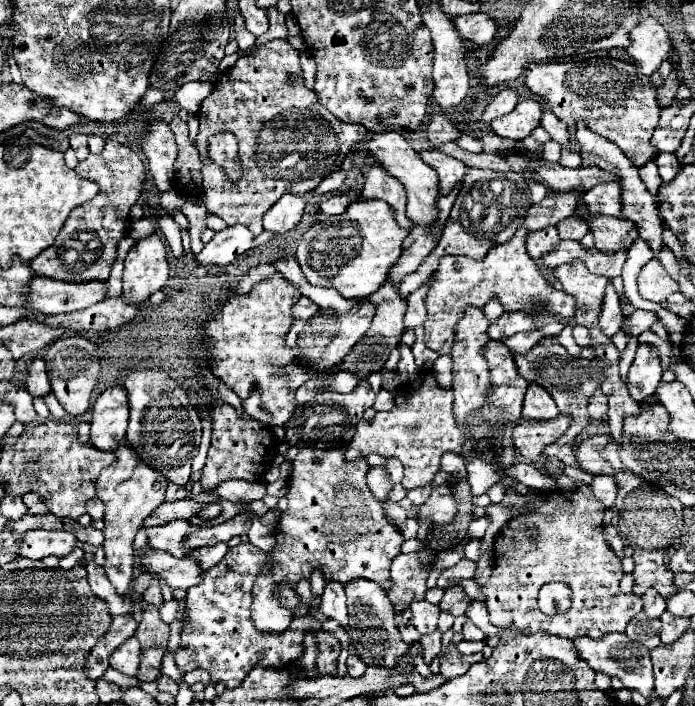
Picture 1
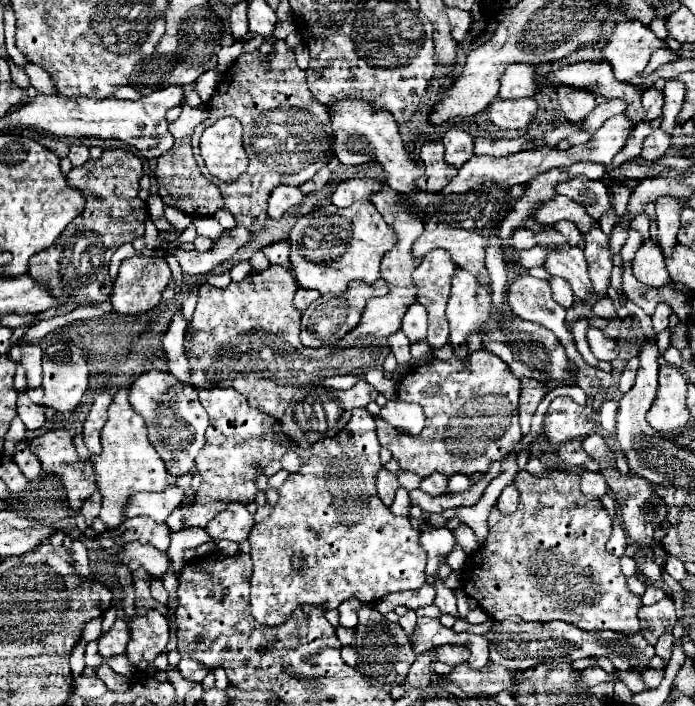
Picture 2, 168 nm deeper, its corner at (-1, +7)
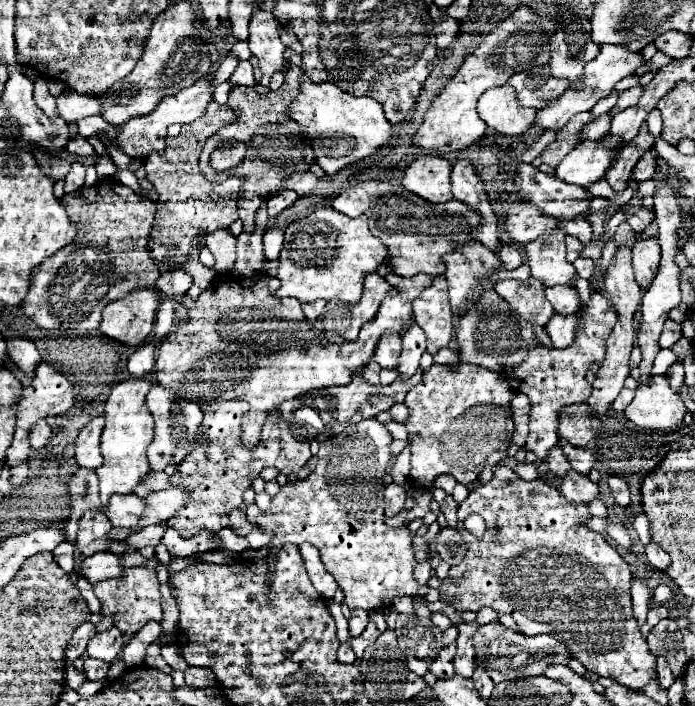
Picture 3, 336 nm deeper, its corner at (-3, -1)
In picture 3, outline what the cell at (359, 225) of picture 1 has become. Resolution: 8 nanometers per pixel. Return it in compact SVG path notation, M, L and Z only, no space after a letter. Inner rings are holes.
M320 208L314 210L312 214L298 218L292 222L286 232L284 232L284 244L278 256L278 274L276 278L280 280L280 288L276 290L276 296L280 298L296 298L300 302L314 302L316 298L332 300L338 298L342 302L356 304L362 294L362 284L364 284L364 274L366 272L376 272L380 266L380 260L384 258L384 244L370 234L368 230L368 218L348 218L342 212L336 212L334 208Z

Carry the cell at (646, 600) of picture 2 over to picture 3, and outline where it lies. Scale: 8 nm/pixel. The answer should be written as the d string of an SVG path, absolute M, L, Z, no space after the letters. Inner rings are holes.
M652 606L650 608L650 612L648 612L648 624L650 626L656 626L664 618L668 618L668 610L664 606Z

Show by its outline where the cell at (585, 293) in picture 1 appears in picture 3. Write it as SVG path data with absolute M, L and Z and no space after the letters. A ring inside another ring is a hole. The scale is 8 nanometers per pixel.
M552 230L524 246L524 256L528 260L532 276L542 280L542 284L546 286L554 286L554 284L572 286L572 280L576 278L574 266L566 260L565 238L566 235L560 230Z

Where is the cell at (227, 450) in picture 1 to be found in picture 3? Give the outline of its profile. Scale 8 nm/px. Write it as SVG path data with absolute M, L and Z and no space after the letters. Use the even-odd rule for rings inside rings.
M232 400L232 402L208 402L200 404L204 412L204 420L200 424L200 438L196 448L176 466L176 474L170 476L170 484L184 486L190 492L184 508L180 508L170 520L168 526L174 528L182 538L192 538L200 530L218 532L222 528L230 528L230 512L242 506L242 494L252 486L254 478L266 466L274 466L280 472L296 474L311 458L310 444L296 440L292 435L290 424L280 417L278 408L269 413L261 430L261 439L254 450L246 450L240 444L240 422L244 412L248 412L248 403Z

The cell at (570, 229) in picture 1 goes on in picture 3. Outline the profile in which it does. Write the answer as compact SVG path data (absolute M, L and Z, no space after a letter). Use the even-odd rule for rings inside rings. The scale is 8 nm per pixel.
M566 236L566 260L568 262L574 262L582 250L584 250L584 244L578 238Z

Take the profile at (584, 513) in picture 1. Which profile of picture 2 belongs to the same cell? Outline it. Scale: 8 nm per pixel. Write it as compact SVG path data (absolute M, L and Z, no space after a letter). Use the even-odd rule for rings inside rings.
M520 470L516 474L516 484L520 490L520 504L512 516L500 516L492 512L490 536L484 546L470 554L466 568L462 568L462 588L464 592L478 600L480 608L492 620L506 620L518 616L522 620L546 622L546 616L556 616L554 620L576 624L584 630L616 630L616 632L640 632L638 610L642 606L640 596L632 594L626 586L626 576L620 572L618 556L606 550L606 542L612 534L612 520L600 500L588 500L580 490L580 474L552 470L550 476L538 478L530 472Z

